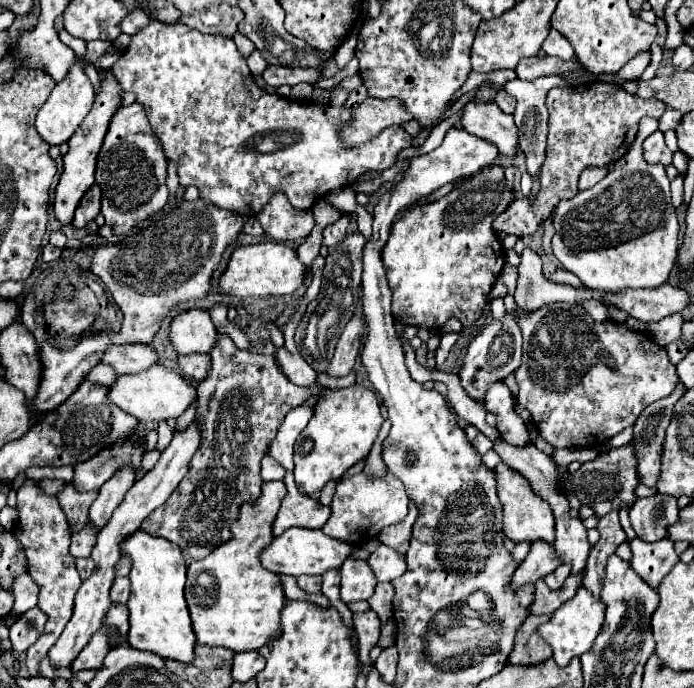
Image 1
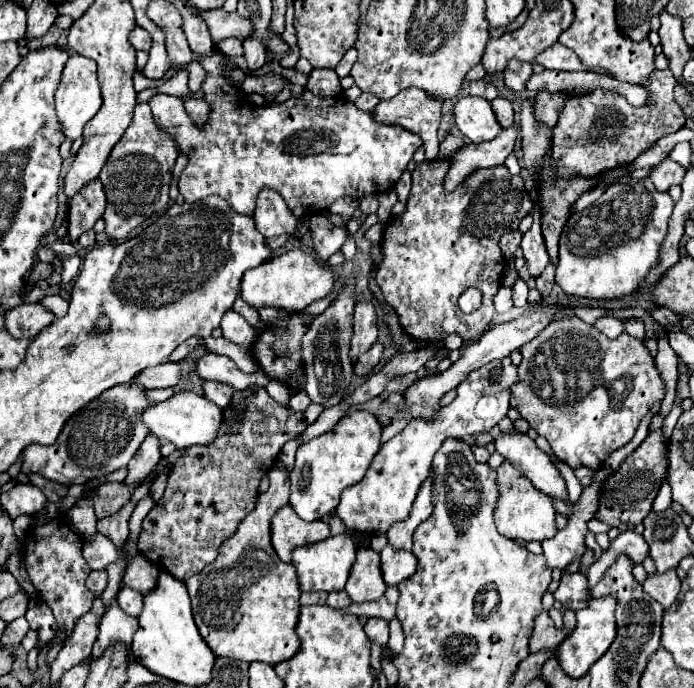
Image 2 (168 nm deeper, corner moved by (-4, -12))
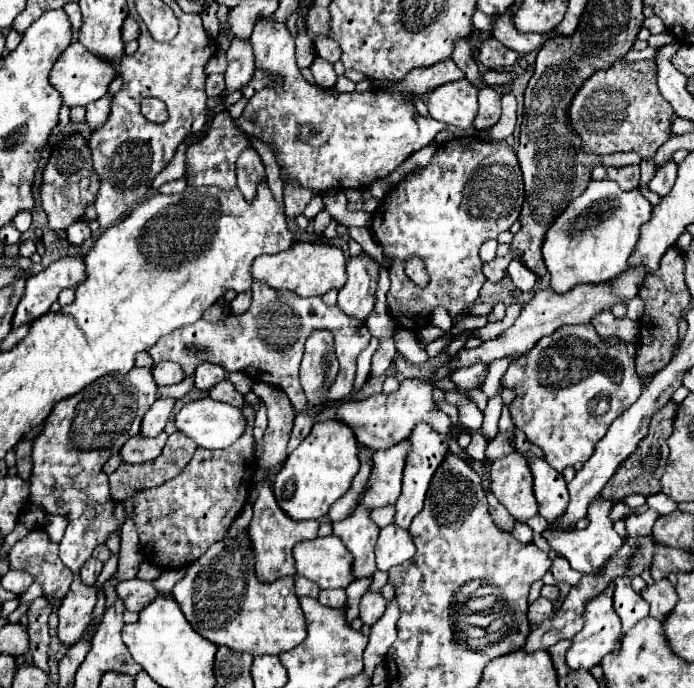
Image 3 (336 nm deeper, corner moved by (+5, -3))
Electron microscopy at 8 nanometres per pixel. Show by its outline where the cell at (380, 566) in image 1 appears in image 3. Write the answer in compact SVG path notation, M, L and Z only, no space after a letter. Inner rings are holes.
M394 523L380 529L380 537L376 543L376 565L380 571L388 571L390 567L408 561L414 551L416 547L408 531L402 531Z

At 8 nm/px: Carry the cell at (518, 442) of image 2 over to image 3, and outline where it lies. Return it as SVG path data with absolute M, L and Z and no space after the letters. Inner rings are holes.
M528 457L528 463L534 475L534 495L540 507L538 515L544 517L548 525L556 525L568 507L566 481L544 459Z

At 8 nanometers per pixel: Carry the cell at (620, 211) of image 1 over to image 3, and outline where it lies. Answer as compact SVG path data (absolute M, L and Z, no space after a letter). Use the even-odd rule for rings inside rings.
M608 179L590 181L586 191L576 197L546 231L542 257L550 273L550 287L556 293L566 293L580 283L594 285L618 277L626 269L640 227L650 219L650 213L652 205L638 189L622 191L618 183Z

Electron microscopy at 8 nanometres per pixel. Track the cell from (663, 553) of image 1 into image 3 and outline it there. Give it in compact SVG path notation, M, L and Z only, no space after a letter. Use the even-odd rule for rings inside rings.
M668 579L658 581L650 587L646 587L642 591L642 597L648 601L650 605L650 615L658 621L664 621L666 615L670 615L670 611L676 607L678 603L678 595L676 589L670 585Z

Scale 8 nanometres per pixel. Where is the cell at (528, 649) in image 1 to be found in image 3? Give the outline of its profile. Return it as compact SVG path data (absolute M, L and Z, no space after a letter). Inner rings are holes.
M538 597L530 609L528 609L528 619L530 623L542 623L544 619L548 619L552 615L552 603L544 597Z

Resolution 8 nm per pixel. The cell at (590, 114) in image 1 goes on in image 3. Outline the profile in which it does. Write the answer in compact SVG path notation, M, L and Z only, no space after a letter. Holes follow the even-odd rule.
M618 61L614 67L608 71L596 71L584 87L580 87L578 95L574 97L570 105L570 121L580 139L584 141L584 151L596 153L596 155L606 155L606 153L618 153L618 151L634 151L642 159L654 157L660 145L664 145L670 139L670 117L672 117L672 107L666 103L666 99L660 95L658 85L656 85L656 61Z

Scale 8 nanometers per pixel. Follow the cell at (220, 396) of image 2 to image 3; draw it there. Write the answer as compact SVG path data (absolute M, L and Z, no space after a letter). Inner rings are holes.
M222 381L218 383L216 387L212 387L212 391L208 393L212 399L216 401L222 401L222 403L228 403L228 405L234 405L238 409L244 407L244 397L234 389L234 385L230 381Z

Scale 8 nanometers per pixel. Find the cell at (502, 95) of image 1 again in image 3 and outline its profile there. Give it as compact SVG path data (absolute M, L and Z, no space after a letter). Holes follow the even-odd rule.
M482 87L478 93L478 113L474 117L474 129L488 129L500 119L500 93L492 87Z

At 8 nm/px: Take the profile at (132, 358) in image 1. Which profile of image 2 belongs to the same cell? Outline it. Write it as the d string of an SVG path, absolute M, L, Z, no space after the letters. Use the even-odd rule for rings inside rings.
M163 362L153 368L145 368L139 376L133 378L133 384L141 384L145 388L167 388L175 386L181 378L181 370L175 362Z

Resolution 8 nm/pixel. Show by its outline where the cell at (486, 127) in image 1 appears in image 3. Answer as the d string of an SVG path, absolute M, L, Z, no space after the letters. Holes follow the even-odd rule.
M466 79L444 83L428 93L428 113L442 123L470 129L478 109L476 97L478 87Z

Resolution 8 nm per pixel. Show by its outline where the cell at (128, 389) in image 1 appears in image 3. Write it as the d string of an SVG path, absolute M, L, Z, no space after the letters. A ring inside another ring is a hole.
M210 397L186 403L176 415L176 427L204 449L226 449L246 429L240 409Z

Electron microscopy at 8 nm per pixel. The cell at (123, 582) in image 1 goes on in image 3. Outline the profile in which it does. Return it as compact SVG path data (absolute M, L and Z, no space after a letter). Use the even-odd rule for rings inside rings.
M142 579L120 581L116 585L116 593L124 601L128 611L142 611L148 603L152 603L158 597L158 591L154 589L154 585Z

